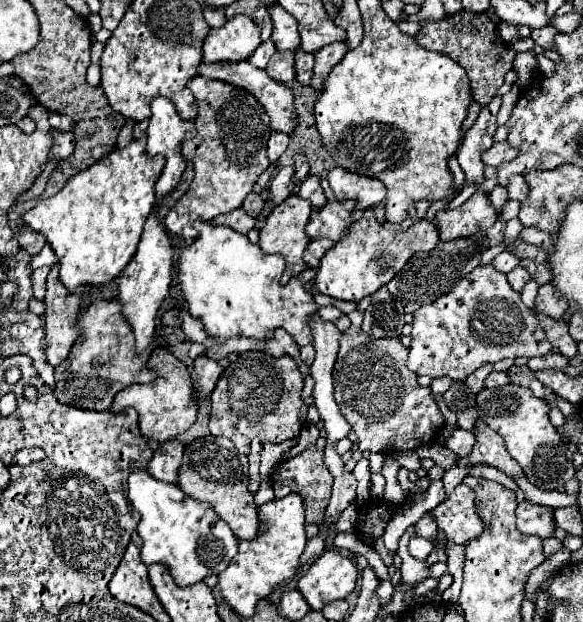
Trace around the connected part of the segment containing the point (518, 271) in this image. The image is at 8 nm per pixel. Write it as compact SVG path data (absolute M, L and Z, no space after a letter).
M521 265L515 267L513 271L509 271L507 277L509 277L509 285L511 285L515 291L521 291L521 289L525 287L525 283L531 279L531 275L527 273L527 269L523 269Z

